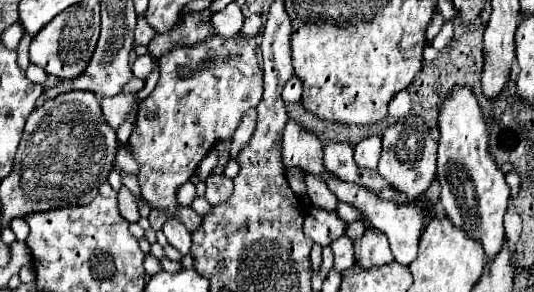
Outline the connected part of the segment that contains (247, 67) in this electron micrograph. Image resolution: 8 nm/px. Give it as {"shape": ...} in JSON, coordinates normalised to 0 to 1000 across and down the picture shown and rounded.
{"shape":[[[438,120],[434,134],[419,140],[416,127],[397,127],[386,147],[371,161],[337,161],[330,154],[330,223],[315,223],[315,250],[300,250],[300,277],[292,305],[262,353],[251,449],[243,462],[243,510],[262,565],[258,592],[258,627],[266,675],[296,716],[311,716],[318,729],[318,750],[303,777],[315,832],[333,853],[341,873],[352,873],[356,860],[356,791],[330,750],[322,743],[322,723],[330,716],[330,654],[337,634],[345,634],[360,592],[367,586],[371,558],[382,545],[382,531],[401,503],[404,483],[412,476],[431,476],[434,455],[442,449],[453,394],[468,373],[479,366],[491,339],[491,243],[483,229],[479,202],[479,161],[483,161],[483,120],[479,127],[449,127]]]}

